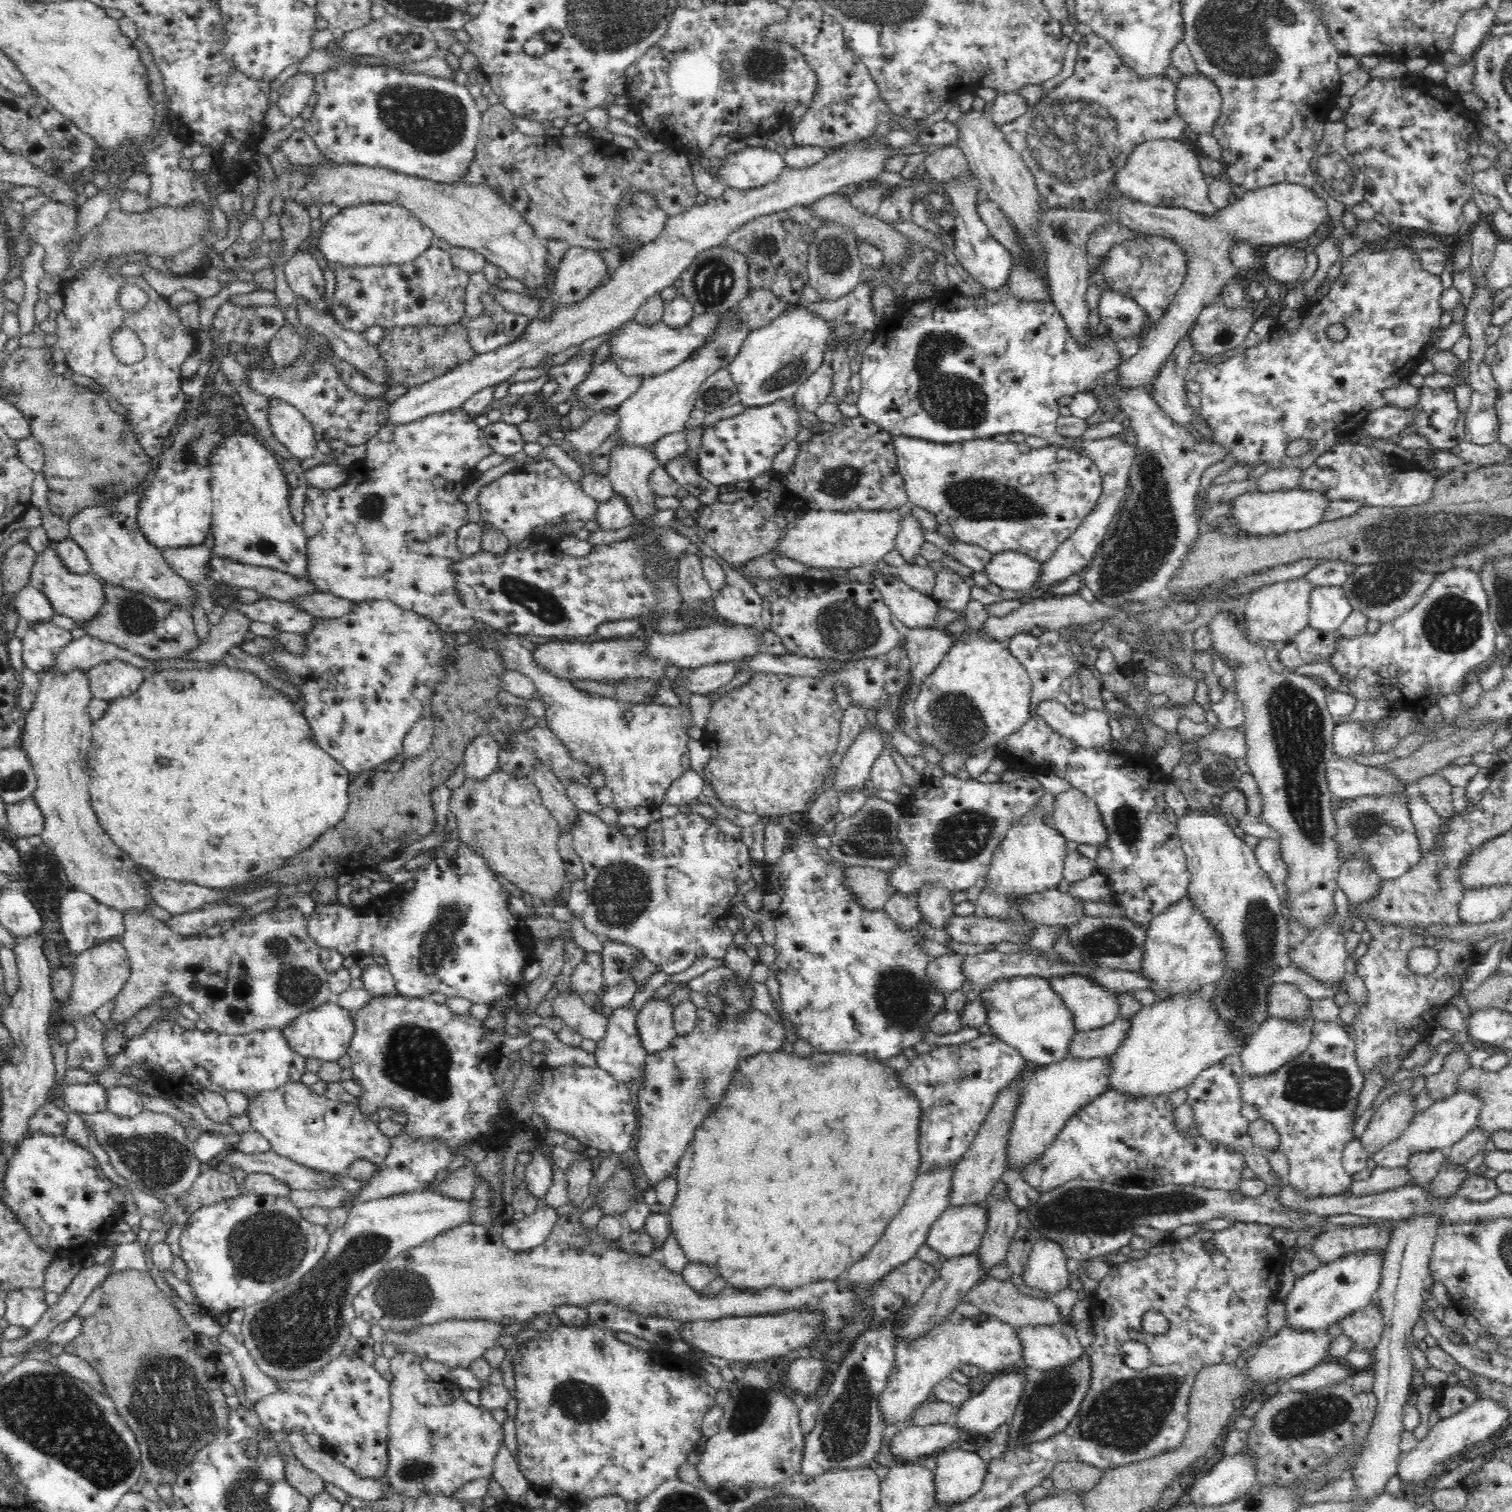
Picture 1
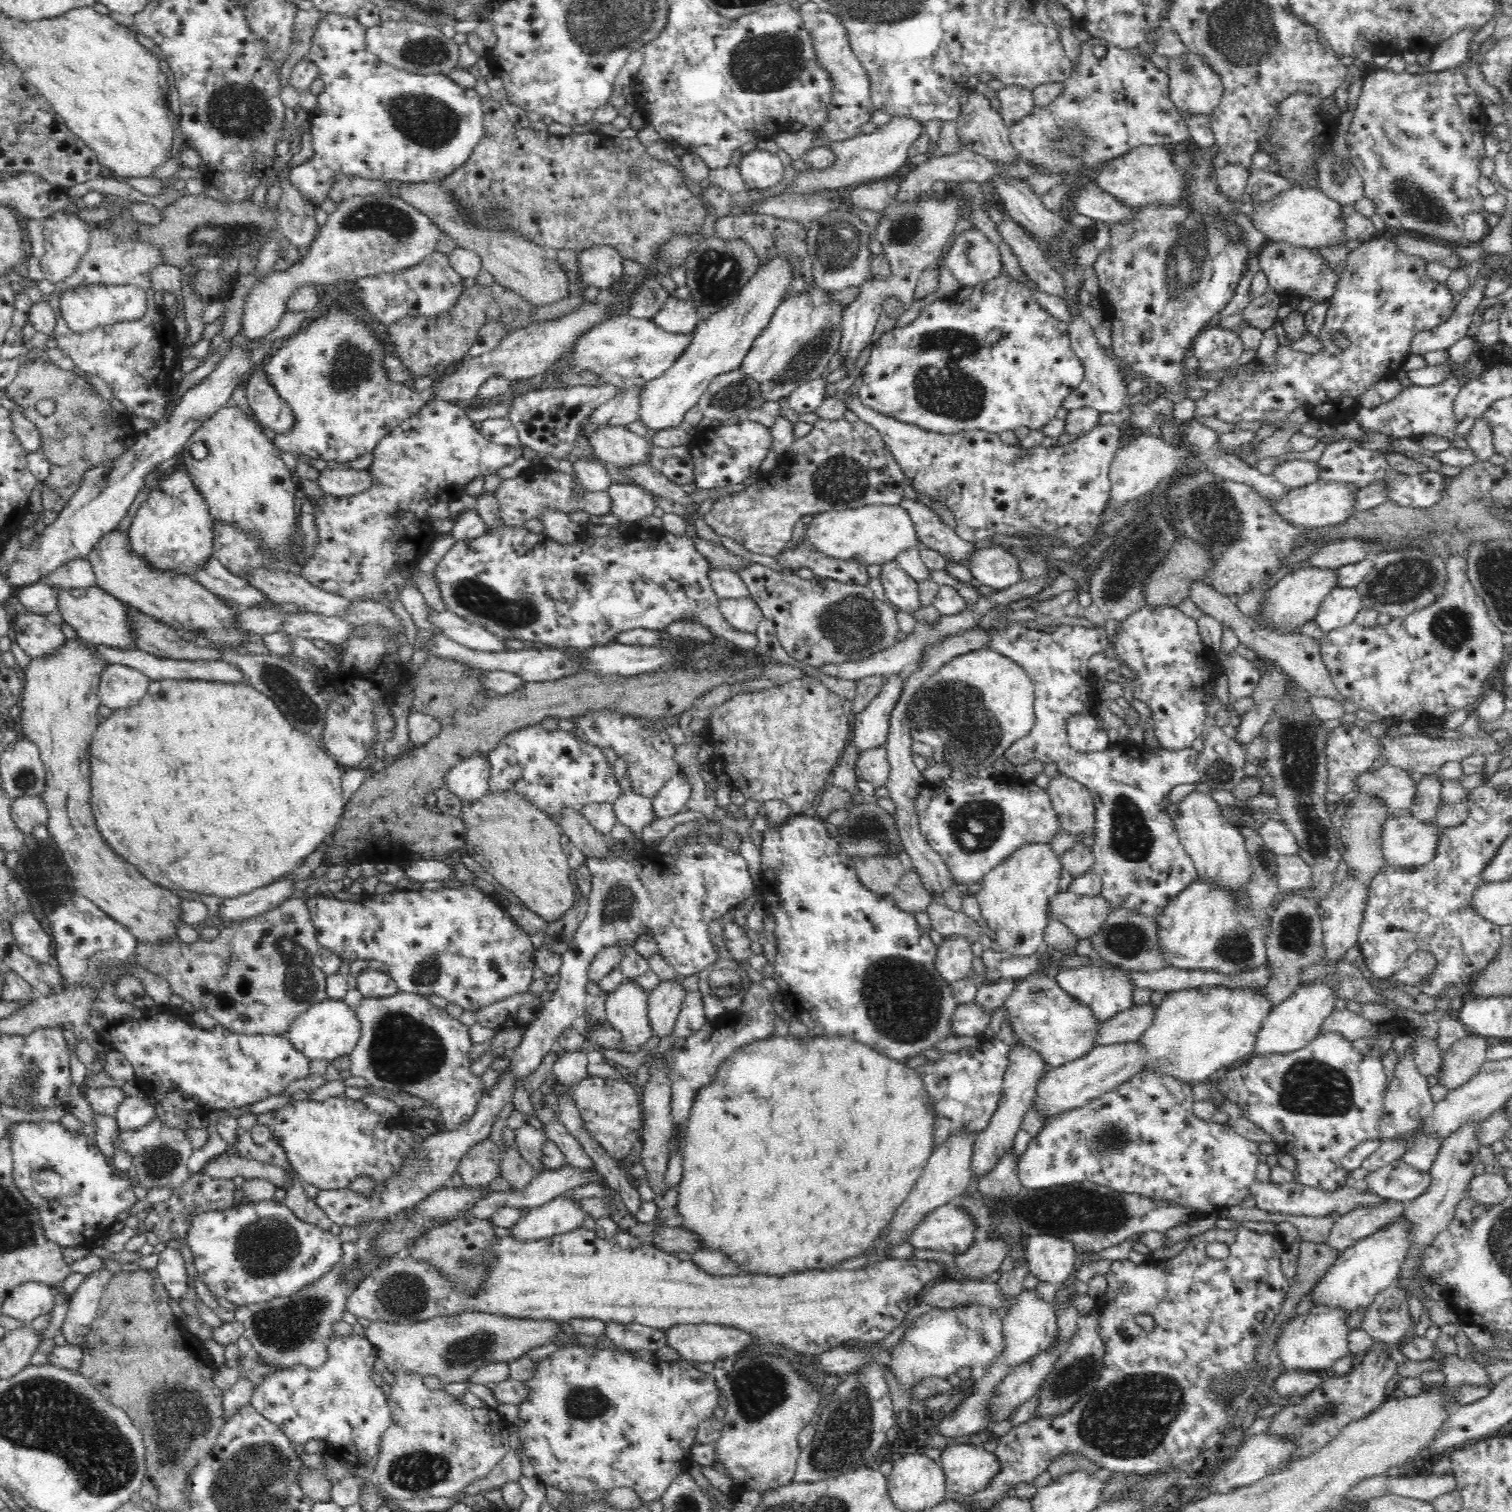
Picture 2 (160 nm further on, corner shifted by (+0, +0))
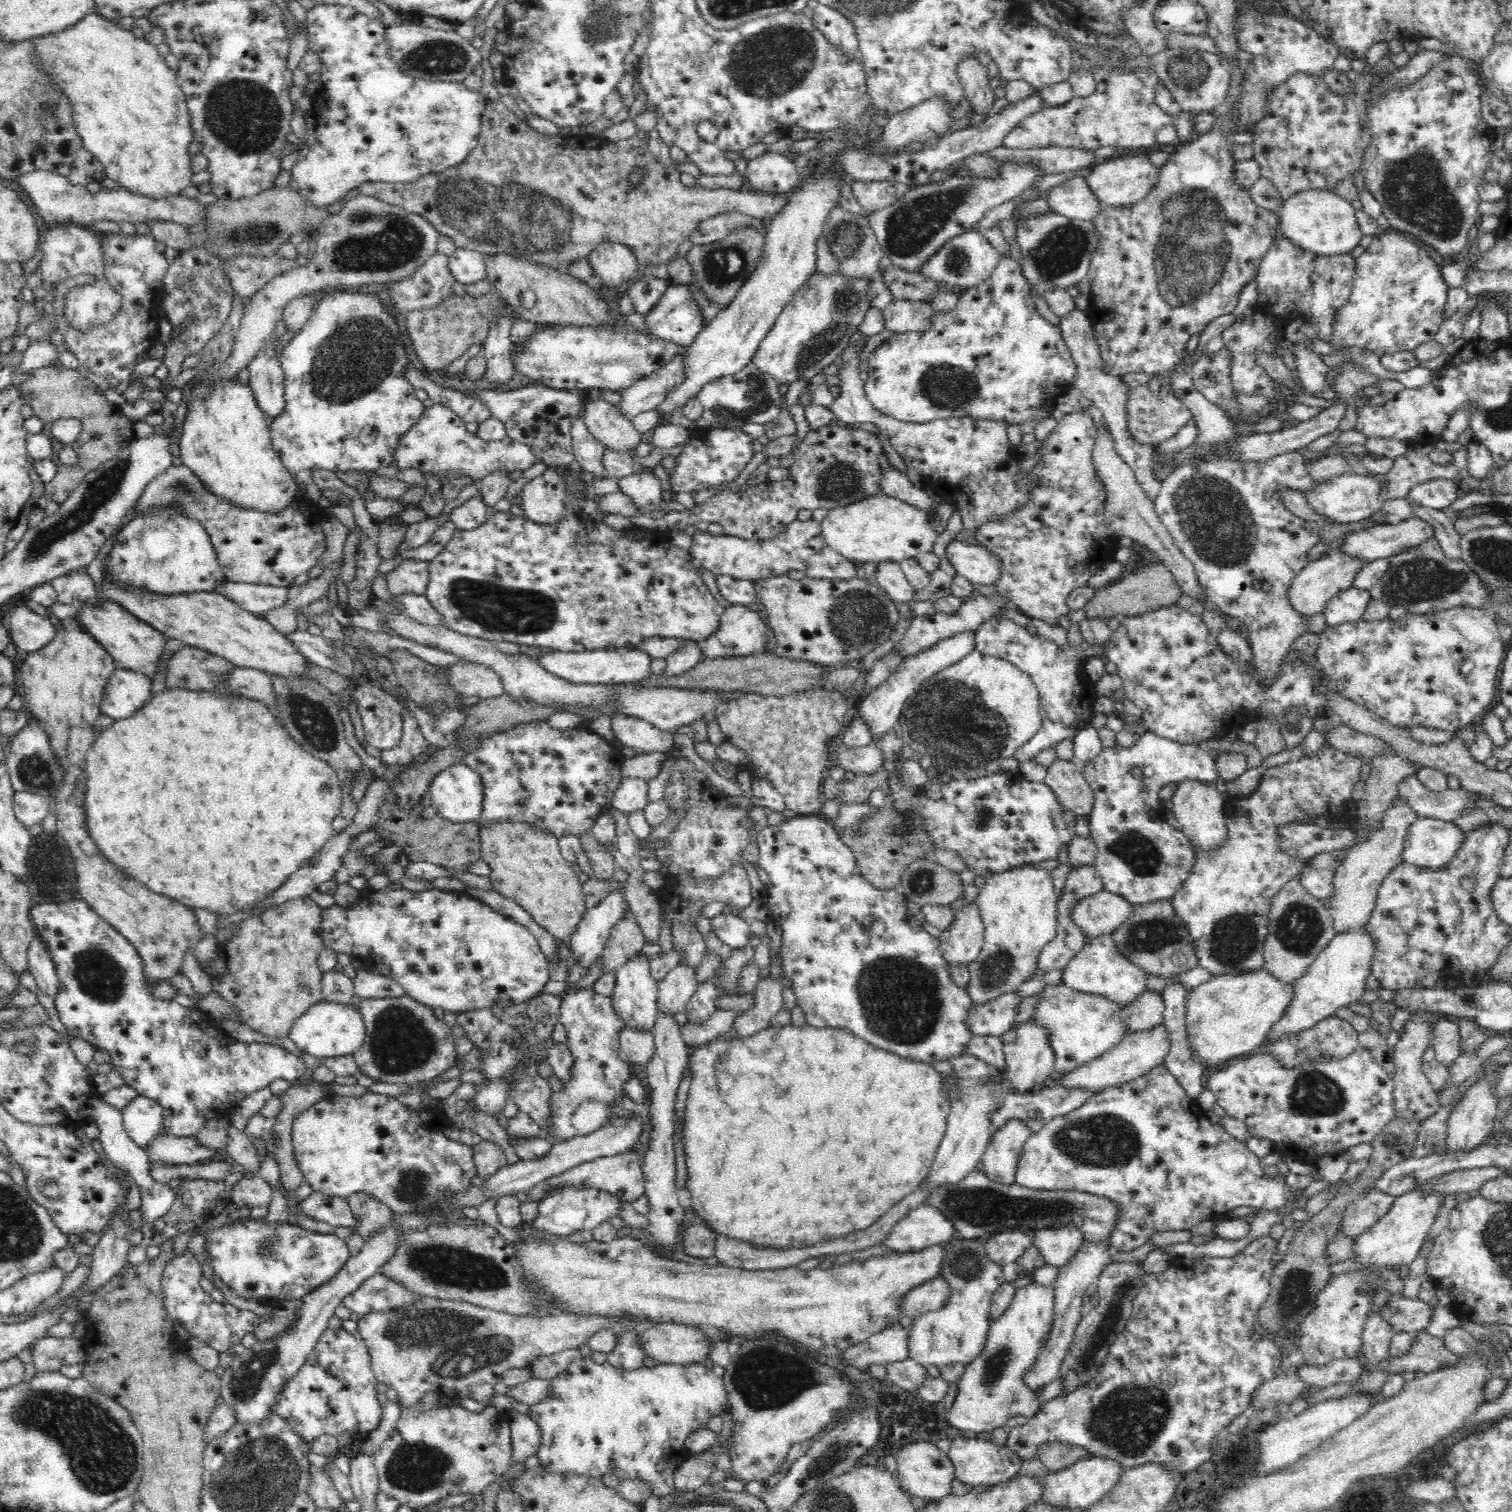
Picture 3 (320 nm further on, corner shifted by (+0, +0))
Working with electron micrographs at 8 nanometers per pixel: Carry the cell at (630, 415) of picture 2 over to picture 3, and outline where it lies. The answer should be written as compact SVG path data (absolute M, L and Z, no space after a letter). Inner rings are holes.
M676 355L664 368L650 374L649 378L636 382L630 388L618 392L620 402L617 409L628 420L654 410L666 398L668 390L678 386L683 379L683 355Z

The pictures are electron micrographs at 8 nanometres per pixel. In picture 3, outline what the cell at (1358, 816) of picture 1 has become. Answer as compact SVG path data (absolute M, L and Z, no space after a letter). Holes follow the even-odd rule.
M1417 818L1407 826L1401 850L1402 864L1438 870L1454 858L1463 839L1454 823L1435 818Z

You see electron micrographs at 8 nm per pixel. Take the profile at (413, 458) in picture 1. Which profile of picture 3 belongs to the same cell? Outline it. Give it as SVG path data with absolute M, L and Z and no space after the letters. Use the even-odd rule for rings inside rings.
M434 403L429 408L425 408L422 416L415 422L404 434L397 440L395 451L391 455L391 465L396 466L398 470L404 468L414 468L423 476L434 476L436 480L442 483L450 474L457 474L460 478L469 478L471 481L479 483L484 477L492 473L511 473L514 470L526 470L540 462L531 453L530 447L522 442L518 442L508 435L506 438L498 441L486 441L478 434L471 434L466 429L466 422L456 414L449 406L442 403Z

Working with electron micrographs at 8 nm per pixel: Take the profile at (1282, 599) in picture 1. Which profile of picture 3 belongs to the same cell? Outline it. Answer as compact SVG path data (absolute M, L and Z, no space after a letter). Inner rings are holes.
M1329 549L1319 559L1310 561L1294 575L1286 593L1290 606L1303 617L1320 614L1334 595L1351 587L1354 575L1364 563L1366 562L1363 560L1344 556L1339 549Z

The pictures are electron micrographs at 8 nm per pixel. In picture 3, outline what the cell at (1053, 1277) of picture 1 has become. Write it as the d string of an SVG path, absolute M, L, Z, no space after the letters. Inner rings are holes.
M1061 1226L1058 1229L1043 1229L1032 1234L1033 1246L1048 1266L1055 1266L1062 1271L1082 1249L1085 1243L1082 1234L1075 1226Z

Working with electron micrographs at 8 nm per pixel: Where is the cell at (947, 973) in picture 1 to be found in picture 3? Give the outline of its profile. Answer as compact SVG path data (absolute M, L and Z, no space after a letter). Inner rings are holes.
M963 899L956 920L939 937L943 959L950 965L969 965L984 944L984 927L976 902Z

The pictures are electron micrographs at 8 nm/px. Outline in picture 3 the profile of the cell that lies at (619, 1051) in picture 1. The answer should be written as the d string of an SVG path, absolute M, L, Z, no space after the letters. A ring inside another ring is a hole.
M640 952L630 962L621 966L616 972L616 986L610 997L612 1009L614 1009L616 1017L623 1022L624 1026L653 1033L659 1016L658 1004L656 1004L657 982L650 974L648 960L648 957Z

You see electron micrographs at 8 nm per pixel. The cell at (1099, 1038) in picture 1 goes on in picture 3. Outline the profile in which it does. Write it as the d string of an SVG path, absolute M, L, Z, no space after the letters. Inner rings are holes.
M1146 989L1122 1009L1119 1019L1127 1030L1126 1034L1134 1033L1161 1025L1164 1012L1161 993Z

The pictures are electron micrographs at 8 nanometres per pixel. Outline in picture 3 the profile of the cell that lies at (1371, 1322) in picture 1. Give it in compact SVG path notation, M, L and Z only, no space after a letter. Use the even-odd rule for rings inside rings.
M1392 1293L1390 1301L1379 1309L1381 1319L1390 1324L1395 1333L1418 1333L1429 1325L1433 1316L1431 1306L1420 1300L1408 1298L1402 1293Z

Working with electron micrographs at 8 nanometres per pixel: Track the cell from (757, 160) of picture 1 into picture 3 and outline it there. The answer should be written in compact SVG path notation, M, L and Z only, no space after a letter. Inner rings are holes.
M764 152L748 160L745 178L750 189L762 193L789 194L800 184L792 159L778 152Z

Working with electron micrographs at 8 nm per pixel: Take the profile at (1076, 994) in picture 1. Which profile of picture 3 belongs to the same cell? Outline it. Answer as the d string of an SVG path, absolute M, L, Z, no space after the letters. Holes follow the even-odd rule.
M1106 934L1091 938L1088 944L1085 944L1085 947L1068 962L1061 982L1072 990L1096 994L1107 1001L1114 1002L1114 1005L1124 1008L1146 990L1146 975L1142 969L1134 966L1115 949L1111 934Z

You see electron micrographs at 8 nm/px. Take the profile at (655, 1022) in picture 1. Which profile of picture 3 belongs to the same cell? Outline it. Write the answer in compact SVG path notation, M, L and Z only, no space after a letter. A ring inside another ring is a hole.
M676 965L657 982L658 1013L674 1016L678 1012L685 1012L688 1001L694 996L698 985L695 969Z

